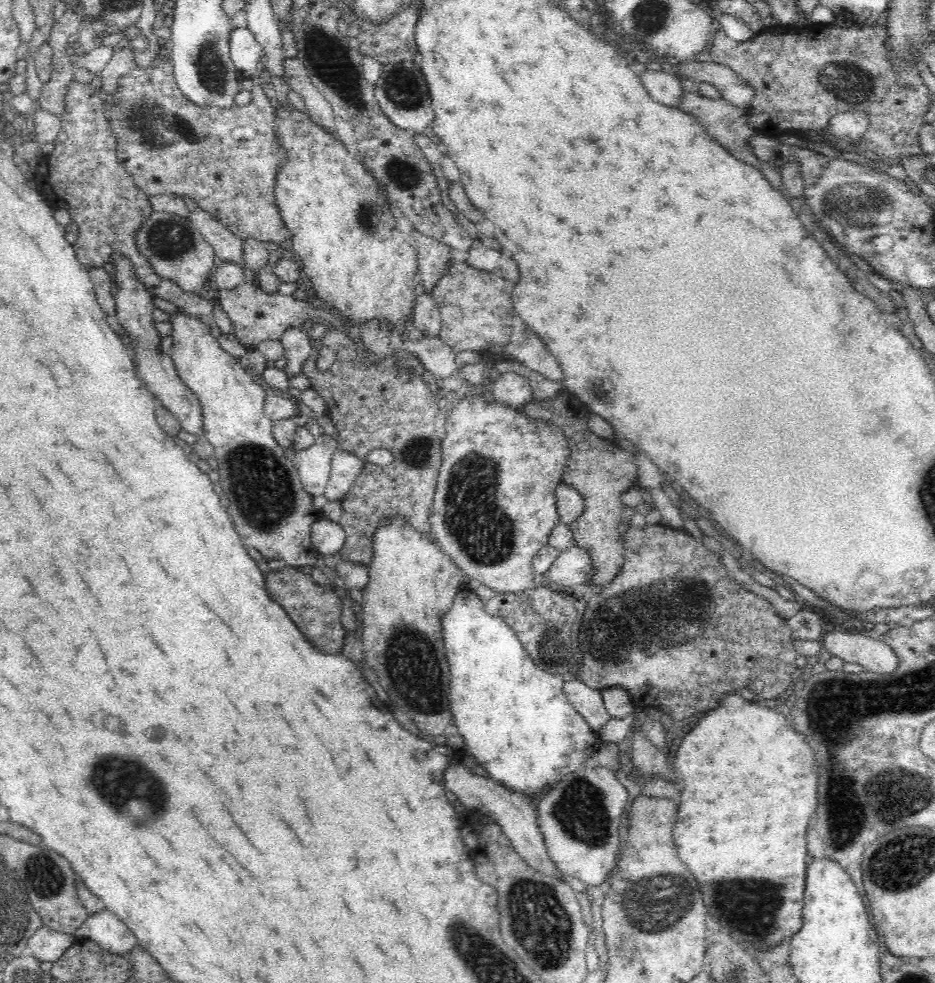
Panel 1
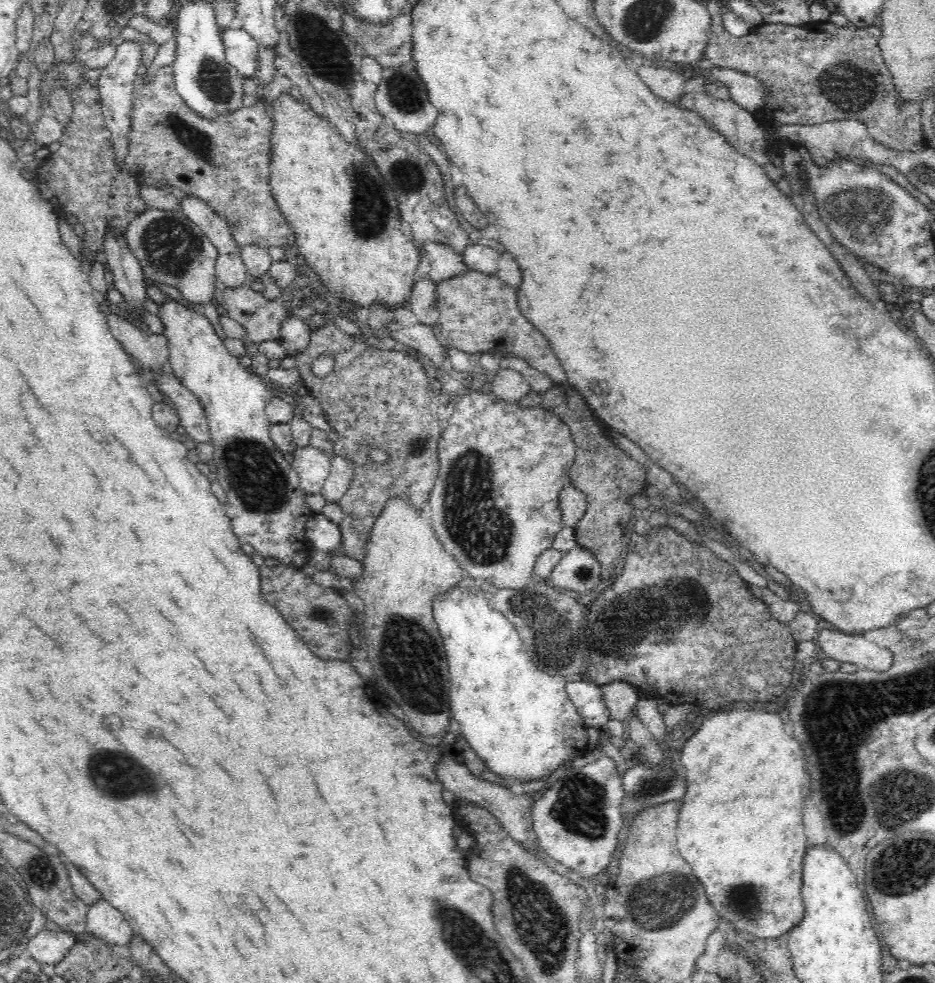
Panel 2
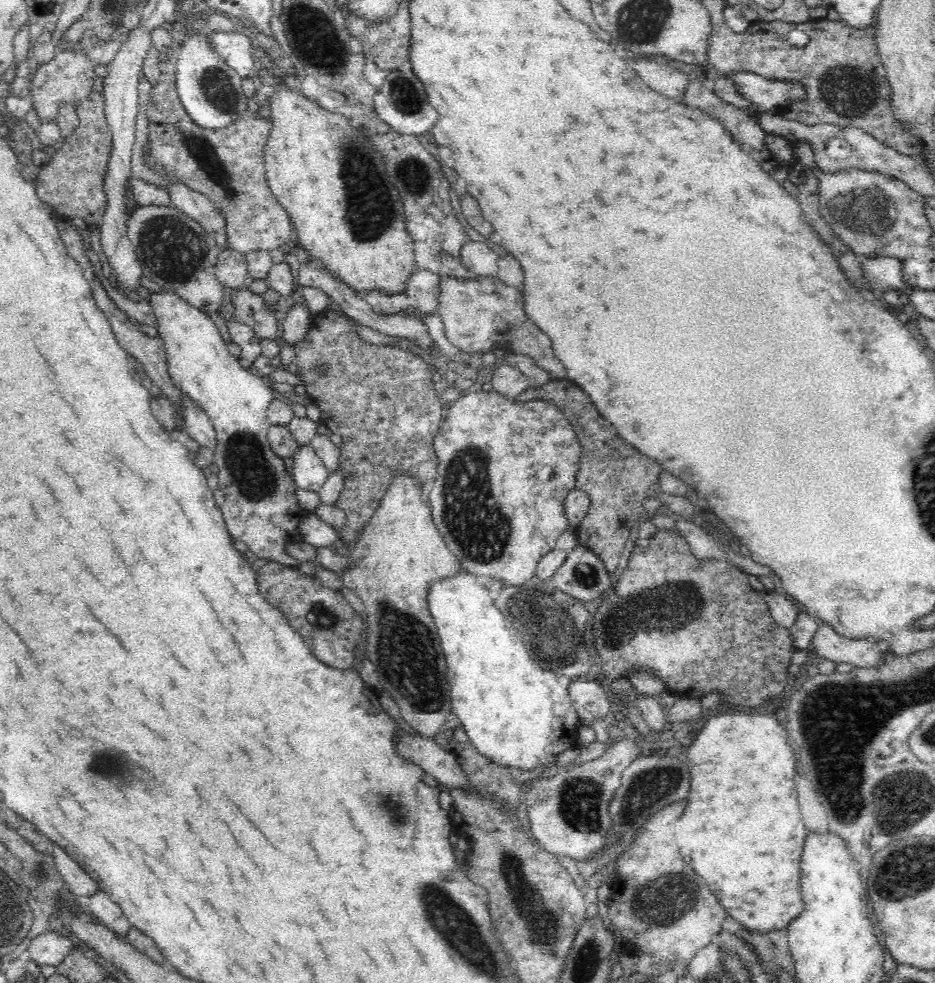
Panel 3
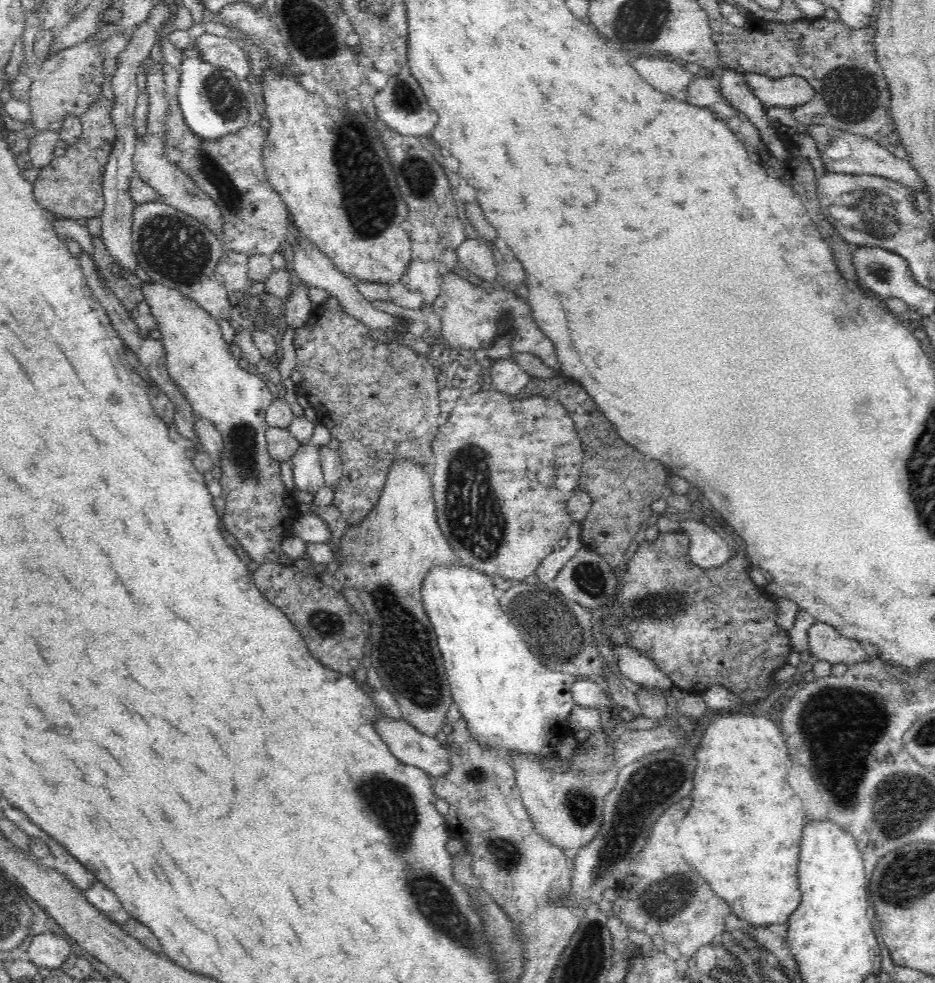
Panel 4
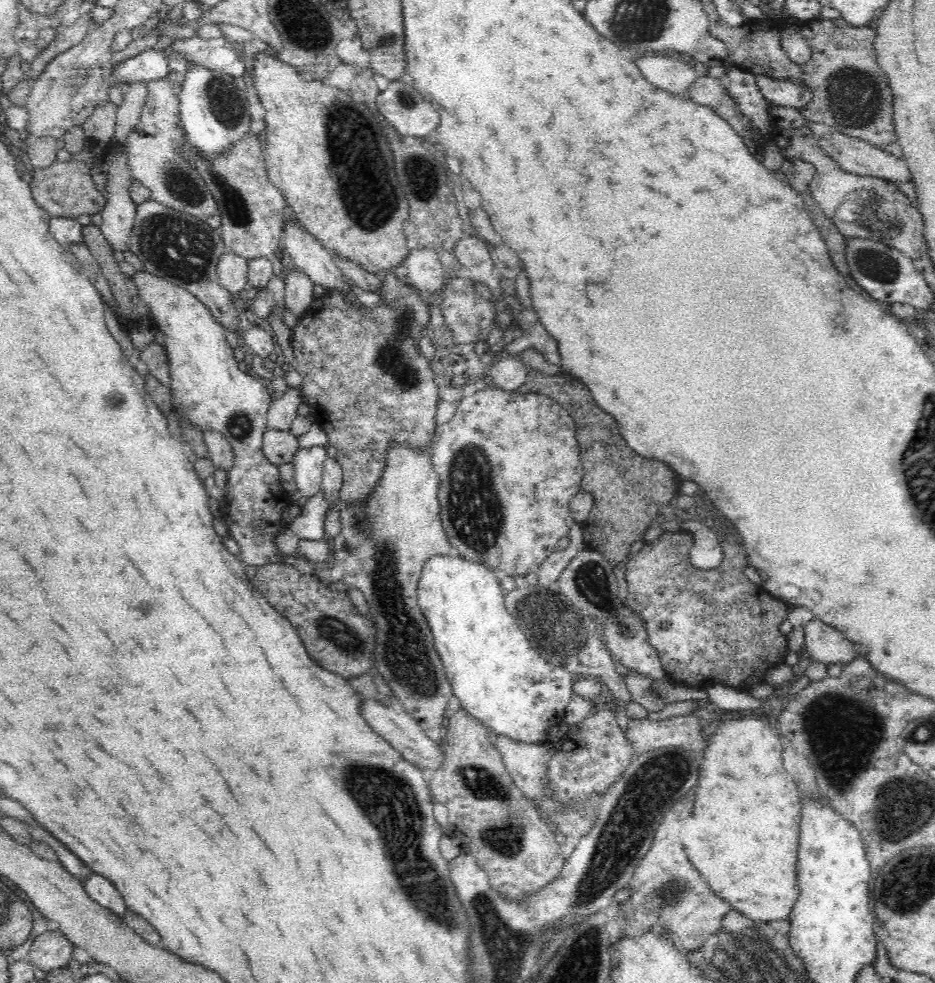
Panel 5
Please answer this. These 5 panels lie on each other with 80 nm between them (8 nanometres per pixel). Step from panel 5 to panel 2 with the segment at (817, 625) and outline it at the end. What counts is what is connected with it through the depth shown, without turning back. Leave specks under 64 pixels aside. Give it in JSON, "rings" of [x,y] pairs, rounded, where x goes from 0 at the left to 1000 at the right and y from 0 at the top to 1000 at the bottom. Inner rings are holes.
{"rings":[[[882,638],[876,643],[873,653],[877,658],[878,667],[909,673],[922,681],[948,684],[956,675],[956,666],[951,659],[941,659],[939,655],[926,651],[923,646],[908,646],[893,639]]]}

